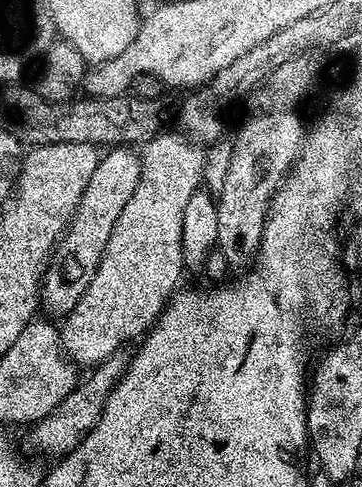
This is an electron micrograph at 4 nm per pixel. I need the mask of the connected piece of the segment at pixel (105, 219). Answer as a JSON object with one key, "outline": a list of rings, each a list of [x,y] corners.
{"outline":[[[117,144],[106,150],[109,151],[106,154],[104,151],[98,157],[95,172],[91,172],[91,180],[87,180],[83,200],[79,200],[69,227],[59,239],[61,262],[50,261],[43,271],[39,302],[49,314],[64,316],[71,312],[71,308],[75,308],[75,304],[79,304],[79,296],[87,292],[87,284],[91,284],[91,276],[95,276],[99,260],[103,260],[107,240],[111,240],[111,228],[115,228],[119,212],[123,212],[127,200],[131,200],[141,179],[141,160],[136,149]]]}

